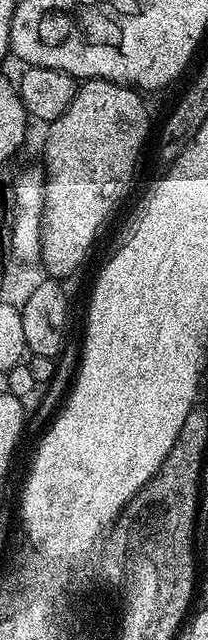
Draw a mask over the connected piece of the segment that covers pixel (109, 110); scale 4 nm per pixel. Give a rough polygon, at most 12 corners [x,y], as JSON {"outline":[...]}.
{"outline":[[84,80],[50,122],[41,261],[64,279],[131,189],[147,109]]}

